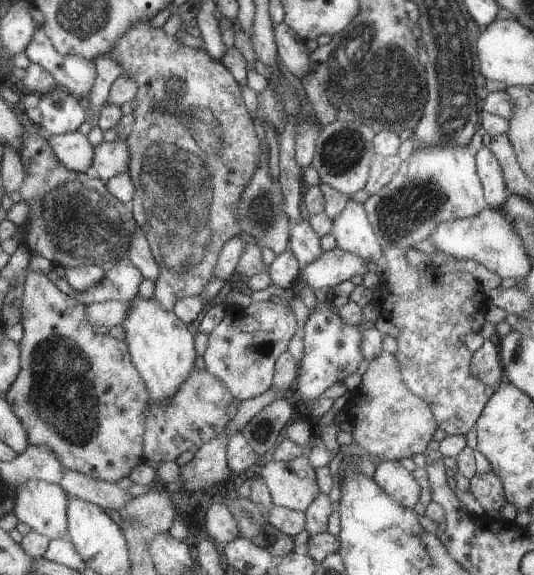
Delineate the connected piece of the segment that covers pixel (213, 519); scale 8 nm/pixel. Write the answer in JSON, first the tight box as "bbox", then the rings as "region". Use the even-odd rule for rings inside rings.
{"bbox":[204,501,238,543],"region":[[[218,501],[211,503],[204,517],[204,530],[217,543],[229,543],[238,537],[237,523],[225,505]]]}

